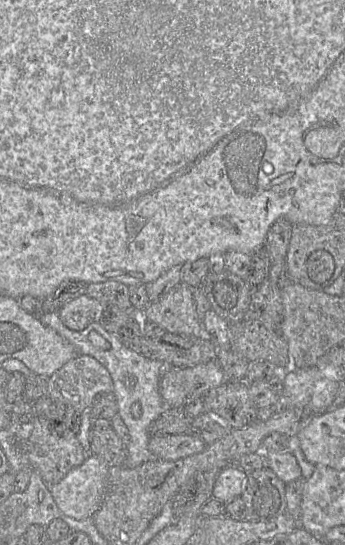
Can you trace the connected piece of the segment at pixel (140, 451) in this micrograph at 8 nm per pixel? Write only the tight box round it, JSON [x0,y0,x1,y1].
[40,312,166,468]

